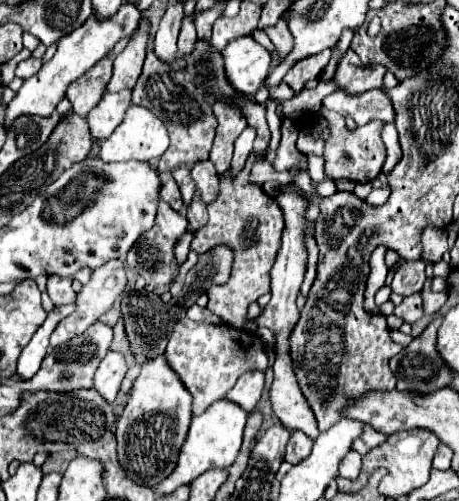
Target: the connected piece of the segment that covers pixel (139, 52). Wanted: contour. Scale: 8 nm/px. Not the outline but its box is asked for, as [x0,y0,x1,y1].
[107,18,151,92]

